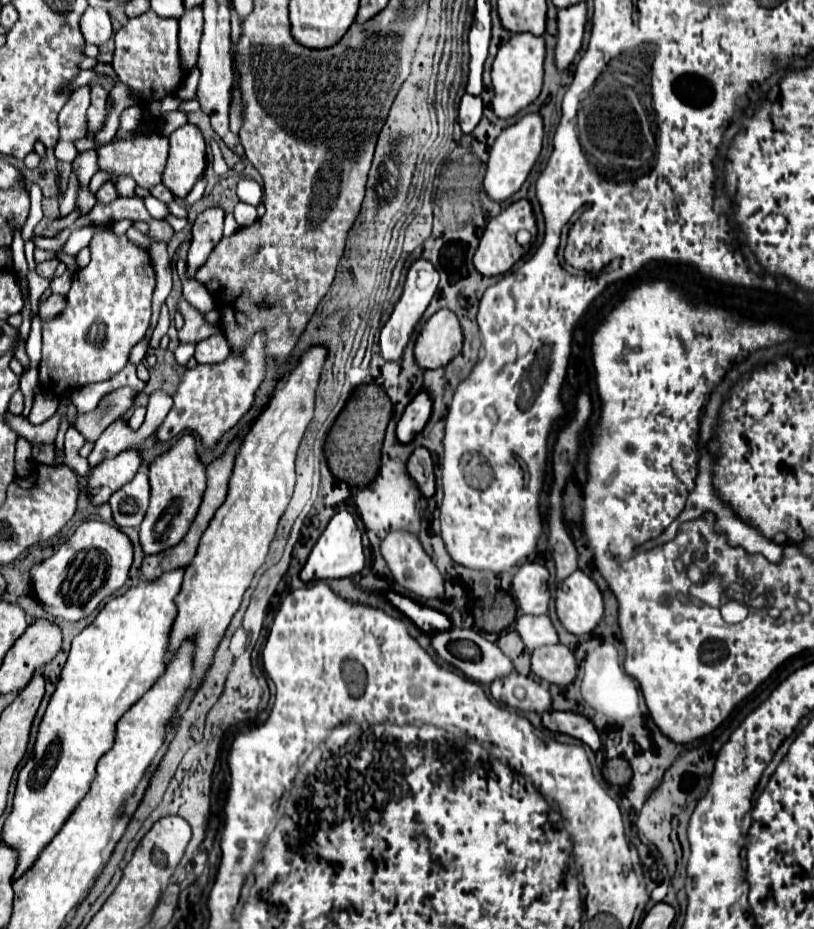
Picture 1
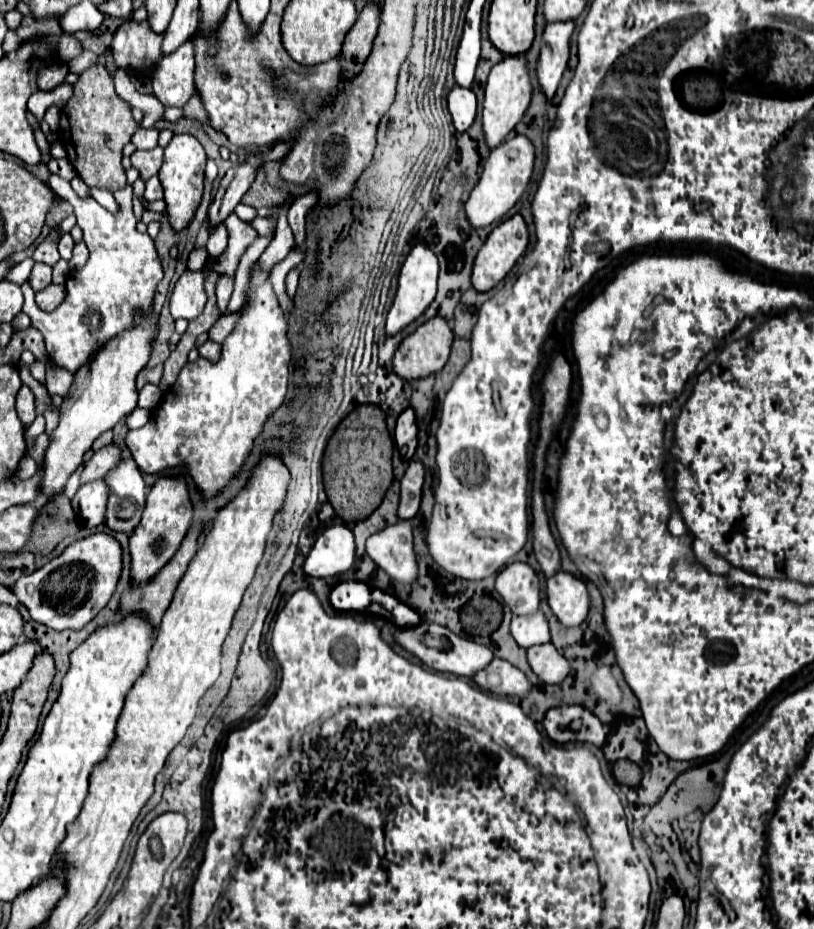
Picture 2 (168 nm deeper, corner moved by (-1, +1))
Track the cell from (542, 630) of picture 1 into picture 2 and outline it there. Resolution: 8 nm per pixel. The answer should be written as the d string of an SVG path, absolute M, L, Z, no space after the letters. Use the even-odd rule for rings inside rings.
M540 610L530 616L514 616L512 624L510 624L510 632L512 632L514 640L518 642L518 646L522 646L522 648L550 642L548 620L544 618L544 614Z

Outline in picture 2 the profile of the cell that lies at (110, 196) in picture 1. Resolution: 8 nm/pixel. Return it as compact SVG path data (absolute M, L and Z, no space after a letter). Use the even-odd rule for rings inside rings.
M94 62L90 68L78 74L72 98L64 104L58 140L68 152L68 160L76 174L88 184L116 192L126 186L126 172L122 168L122 148L130 142L138 122L132 118L132 106L124 102L116 90L114 80L104 64Z

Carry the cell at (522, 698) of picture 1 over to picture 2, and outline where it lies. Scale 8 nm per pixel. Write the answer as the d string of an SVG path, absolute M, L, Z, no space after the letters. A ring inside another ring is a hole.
M494 658L484 670L478 670L472 680L486 692L498 696L526 696L532 688L524 672L502 658Z

